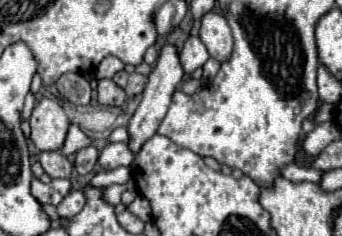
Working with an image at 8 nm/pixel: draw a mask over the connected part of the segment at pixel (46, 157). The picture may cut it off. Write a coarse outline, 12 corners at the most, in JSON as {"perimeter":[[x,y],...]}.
{"perimeter":[[41,152],[39,162],[51,178],[69,178],[71,162],[63,152]]}

